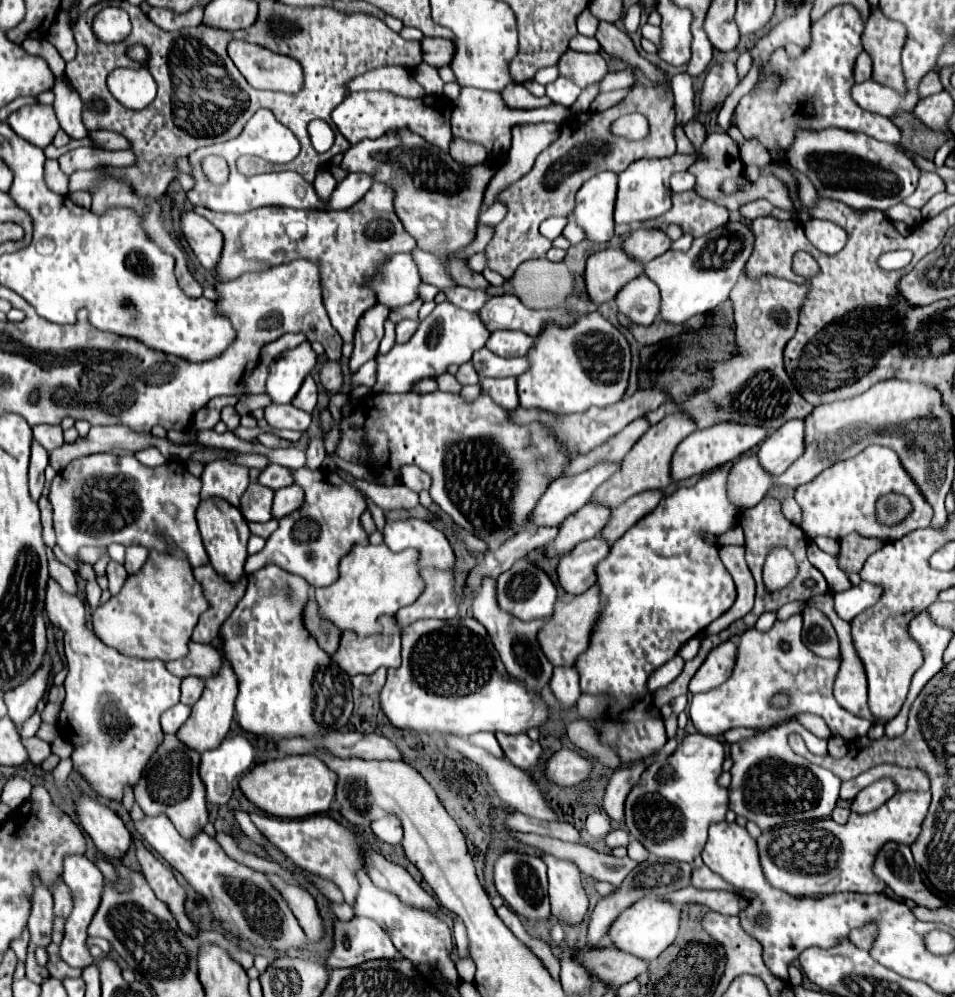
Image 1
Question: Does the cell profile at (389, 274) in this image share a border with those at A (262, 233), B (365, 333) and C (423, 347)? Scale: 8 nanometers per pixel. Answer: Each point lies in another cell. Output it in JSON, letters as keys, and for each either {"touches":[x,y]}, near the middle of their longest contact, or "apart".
{"A":{"touches":[380,273]},"B":{"touches":[384,305]},"C":"apart"}

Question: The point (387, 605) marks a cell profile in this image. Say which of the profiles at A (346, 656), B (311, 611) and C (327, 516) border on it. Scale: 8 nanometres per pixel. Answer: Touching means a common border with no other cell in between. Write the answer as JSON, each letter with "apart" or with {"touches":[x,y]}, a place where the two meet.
{"A":{"touches":[357,633]},"B":{"touches":[324,616]},"C":{"touches":[338,565]}}

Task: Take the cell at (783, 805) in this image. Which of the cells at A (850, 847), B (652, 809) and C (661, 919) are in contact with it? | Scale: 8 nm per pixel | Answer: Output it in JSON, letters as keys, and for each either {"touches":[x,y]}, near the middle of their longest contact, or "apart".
{"A":{"touches":[796,822]},"B":{"touches":[728,798]},"C":"apart"}

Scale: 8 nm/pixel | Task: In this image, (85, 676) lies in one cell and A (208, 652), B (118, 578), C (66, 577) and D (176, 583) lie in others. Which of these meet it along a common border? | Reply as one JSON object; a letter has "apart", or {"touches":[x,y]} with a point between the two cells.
{"A":{"touches":[171,672]},"B":"apart","C":{"touches":[62,588]},"D":{"touches":[120,652]}}

